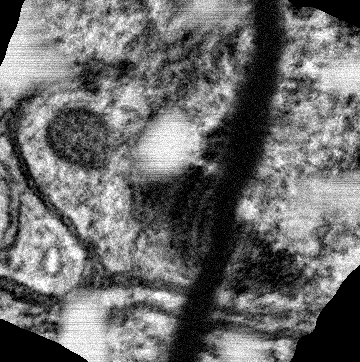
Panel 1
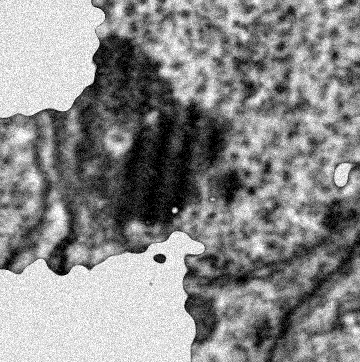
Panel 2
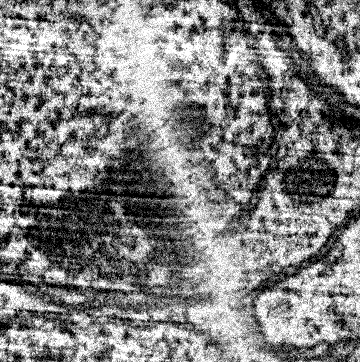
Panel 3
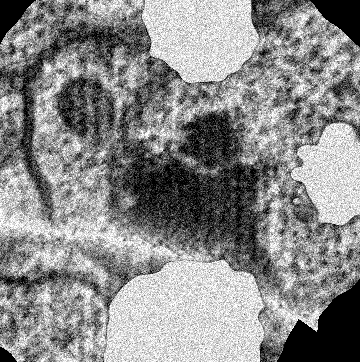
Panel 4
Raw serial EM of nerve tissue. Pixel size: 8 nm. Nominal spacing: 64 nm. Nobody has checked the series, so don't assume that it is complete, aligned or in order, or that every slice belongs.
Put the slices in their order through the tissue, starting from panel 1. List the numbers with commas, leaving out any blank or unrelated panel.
1, 4, 3, 2

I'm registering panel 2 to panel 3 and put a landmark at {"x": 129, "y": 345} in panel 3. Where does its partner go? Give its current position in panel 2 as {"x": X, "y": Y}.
{"x": 17, "y": 151}

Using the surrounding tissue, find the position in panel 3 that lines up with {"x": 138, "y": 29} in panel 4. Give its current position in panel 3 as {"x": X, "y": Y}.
{"x": 315, "y": 87}

